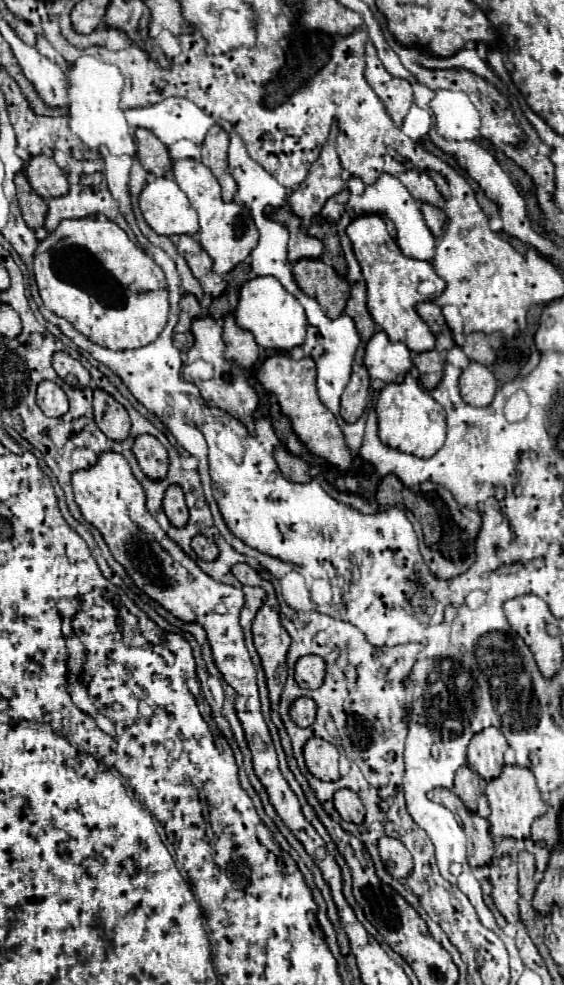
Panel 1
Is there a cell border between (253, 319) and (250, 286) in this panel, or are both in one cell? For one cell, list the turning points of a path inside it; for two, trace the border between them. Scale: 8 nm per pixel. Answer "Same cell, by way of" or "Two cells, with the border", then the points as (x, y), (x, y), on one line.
Same cell, by way of (260, 295)

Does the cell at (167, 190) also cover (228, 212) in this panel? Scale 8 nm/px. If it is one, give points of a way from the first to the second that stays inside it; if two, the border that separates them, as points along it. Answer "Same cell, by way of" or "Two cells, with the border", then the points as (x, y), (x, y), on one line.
Two cells, with the border (171, 175), (176, 180), (178, 187), (188, 196), (192, 207), (197, 211), (199, 231), (196, 237)

